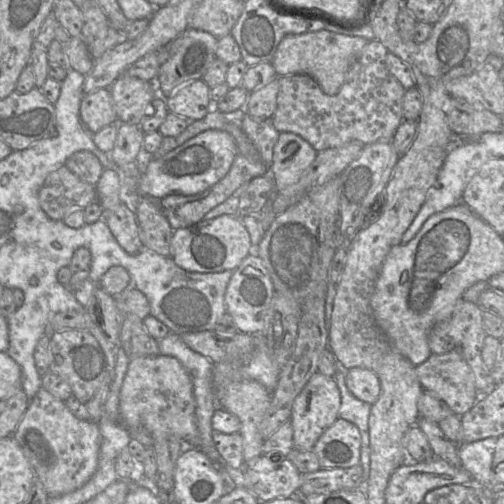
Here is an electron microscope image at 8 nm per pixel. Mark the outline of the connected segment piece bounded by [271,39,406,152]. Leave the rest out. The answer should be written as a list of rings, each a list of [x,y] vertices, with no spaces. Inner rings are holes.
[[[376,39],[369,41],[356,55],[344,83],[335,95],[325,94],[316,80],[307,74],[278,77],[277,107],[271,117],[275,129],[280,133],[292,132],[301,136],[317,152],[340,147],[353,141],[359,141],[364,145],[378,141],[391,141],[398,126],[404,120],[402,99],[406,89],[388,70],[385,62],[387,53],[387,48],[380,41]]]

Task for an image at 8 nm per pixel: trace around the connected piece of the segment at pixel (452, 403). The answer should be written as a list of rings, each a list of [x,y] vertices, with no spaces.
[[[457,351],[432,354],[415,371],[422,388],[442,399],[458,416],[468,412],[480,398],[474,374]]]

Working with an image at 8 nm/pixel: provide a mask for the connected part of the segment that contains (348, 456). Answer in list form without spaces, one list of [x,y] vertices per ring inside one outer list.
[[[337,418],[314,444],[320,469],[350,468],[360,464],[361,435],[358,427]]]

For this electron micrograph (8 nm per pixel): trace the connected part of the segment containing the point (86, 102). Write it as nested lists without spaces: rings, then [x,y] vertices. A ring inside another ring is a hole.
[[[109,88],[97,89],[83,95],[80,103],[80,120],[91,134],[105,126],[118,123]]]

